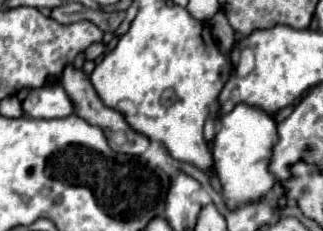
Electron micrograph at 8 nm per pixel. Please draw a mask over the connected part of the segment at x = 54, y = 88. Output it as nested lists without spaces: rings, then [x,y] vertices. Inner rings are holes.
[[[56,82],[30,90],[22,110],[30,118],[66,118],[74,114],[74,102],[66,96],[66,90]]]

